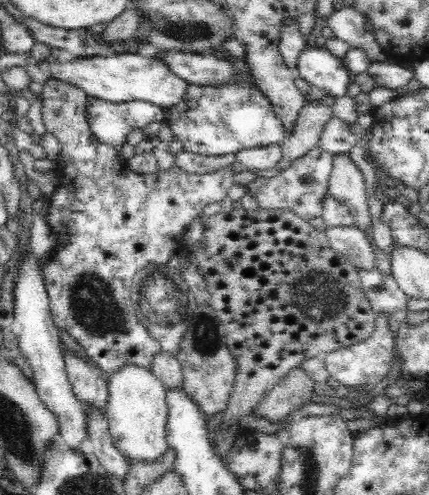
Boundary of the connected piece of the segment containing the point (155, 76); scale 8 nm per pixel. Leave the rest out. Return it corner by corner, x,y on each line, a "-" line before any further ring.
106,53
100,57
90,59
76,59
66,63
54,63
50,65
50,79
66,81
76,85
78,89
86,91
90,97
98,97
102,101
110,103
128,103
128,101
148,101
152,105
158,105
160,109
170,109
186,97
186,89
190,87
188,81
174,75
170,67
160,61
158,57
142,57
136,53

